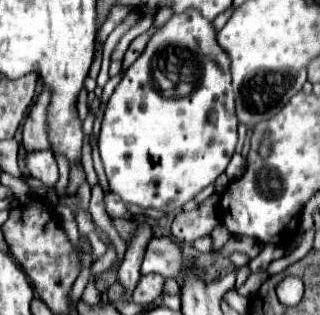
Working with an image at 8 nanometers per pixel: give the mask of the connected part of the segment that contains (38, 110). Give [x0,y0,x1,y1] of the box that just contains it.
[23,87,51,153]

